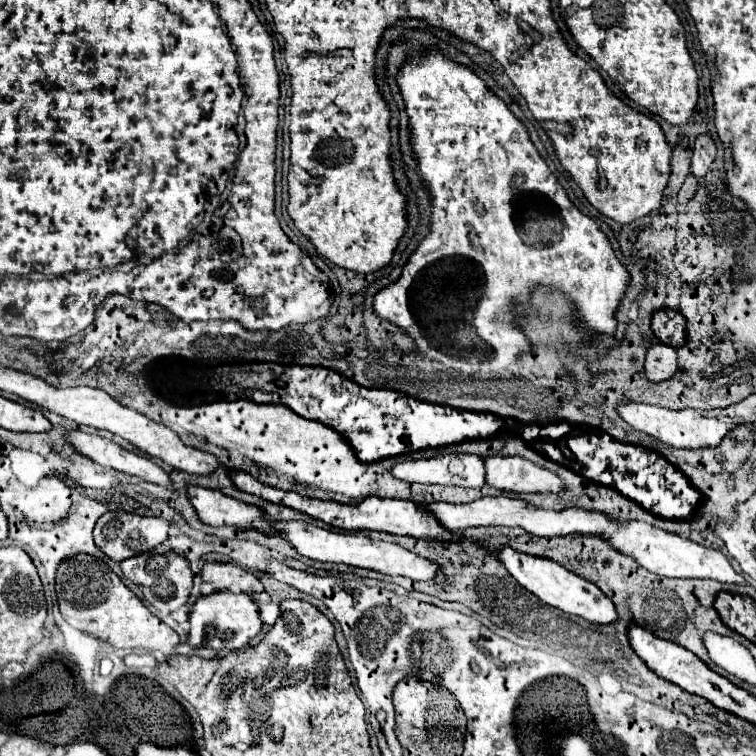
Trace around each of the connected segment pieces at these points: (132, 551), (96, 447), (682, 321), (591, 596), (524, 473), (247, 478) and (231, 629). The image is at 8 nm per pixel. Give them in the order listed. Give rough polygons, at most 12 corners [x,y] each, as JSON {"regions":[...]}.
{"regions":[[[106,512],[96,546],[114,562],[168,538],[168,520]],[[74,430],[68,442],[100,466],[172,488],[156,462]],[[658,310],[652,330],[672,348],[686,344],[686,318],[676,310]],[[502,546],[498,560],[542,602],[594,624],[616,620],[600,588],[556,560]],[[484,456],[486,484],[560,492],[562,480],[524,458]],[[230,470],[242,492],[344,530],[458,540],[414,502],[324,502]],[[246,594],[196,600],[188,642],[240,650],[262,630]]]}

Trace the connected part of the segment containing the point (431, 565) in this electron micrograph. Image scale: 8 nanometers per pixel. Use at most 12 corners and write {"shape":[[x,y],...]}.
{"shape":[[274,522],[312,560],[434,580],[438,562],[394,542]]}

